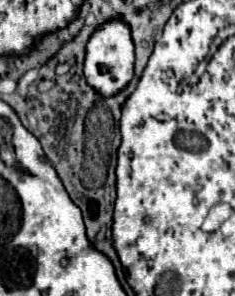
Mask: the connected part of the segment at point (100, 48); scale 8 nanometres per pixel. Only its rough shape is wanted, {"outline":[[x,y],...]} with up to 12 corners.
{"outline":[[107,19],[87,41],[87,83],[103,97],[133,79],[129,25]]}

